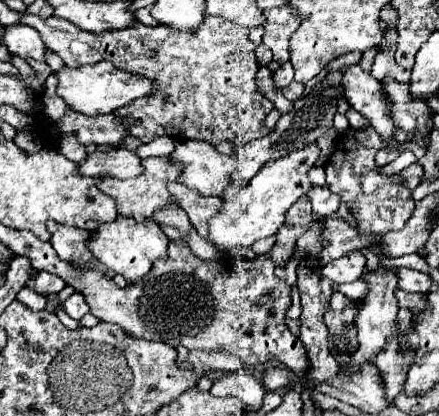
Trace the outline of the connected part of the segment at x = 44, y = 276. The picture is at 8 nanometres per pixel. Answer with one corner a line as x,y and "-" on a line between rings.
38,272
38,276
36,276
36,292
40,294
40,292
46,292
46,294
58,294
64,286
66,286
66,282
60,278
60,276
56,276
56,274
50,274
50,272

